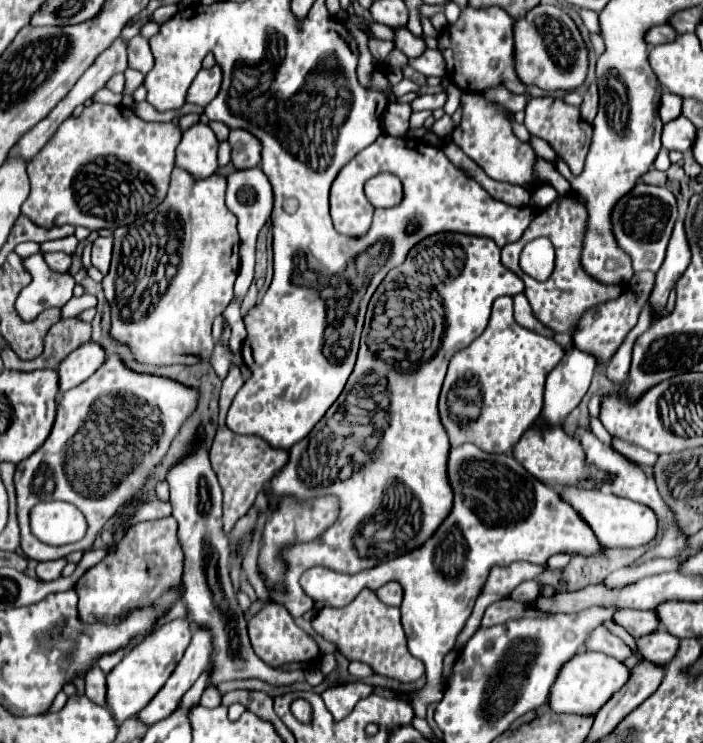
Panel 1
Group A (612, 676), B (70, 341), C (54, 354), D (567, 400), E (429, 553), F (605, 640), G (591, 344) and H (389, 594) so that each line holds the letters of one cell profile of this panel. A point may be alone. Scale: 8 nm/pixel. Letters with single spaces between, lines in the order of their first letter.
A
B C
D
E
F
G
H

